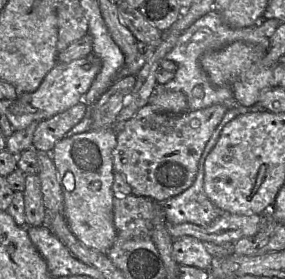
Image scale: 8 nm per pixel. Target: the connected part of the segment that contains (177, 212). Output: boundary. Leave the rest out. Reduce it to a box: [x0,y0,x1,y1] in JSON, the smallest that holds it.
[159,108,239,226]

